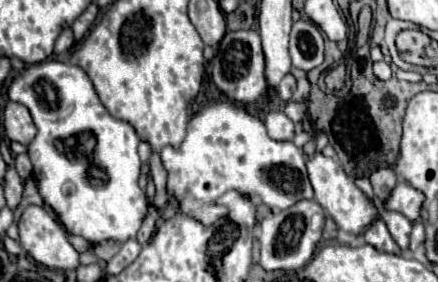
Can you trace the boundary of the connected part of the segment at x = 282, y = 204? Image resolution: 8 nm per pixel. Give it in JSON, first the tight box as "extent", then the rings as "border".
{"extent":[161,100,313,226],"border":[[[229,100],[203,106],[189,120],[187,136],[181,146],[163,148],[161,160],[169,174],[169,194],[179,198],[181,212],[205,226],[211,226],[227,214],[225,206],[215,204],[215,200],[227,190],[239,190],[255,204],[263,202],[271,210],[285,210],[303,198],[313,200],[305,154],[293,142],[271,140],[259,118]]]}

